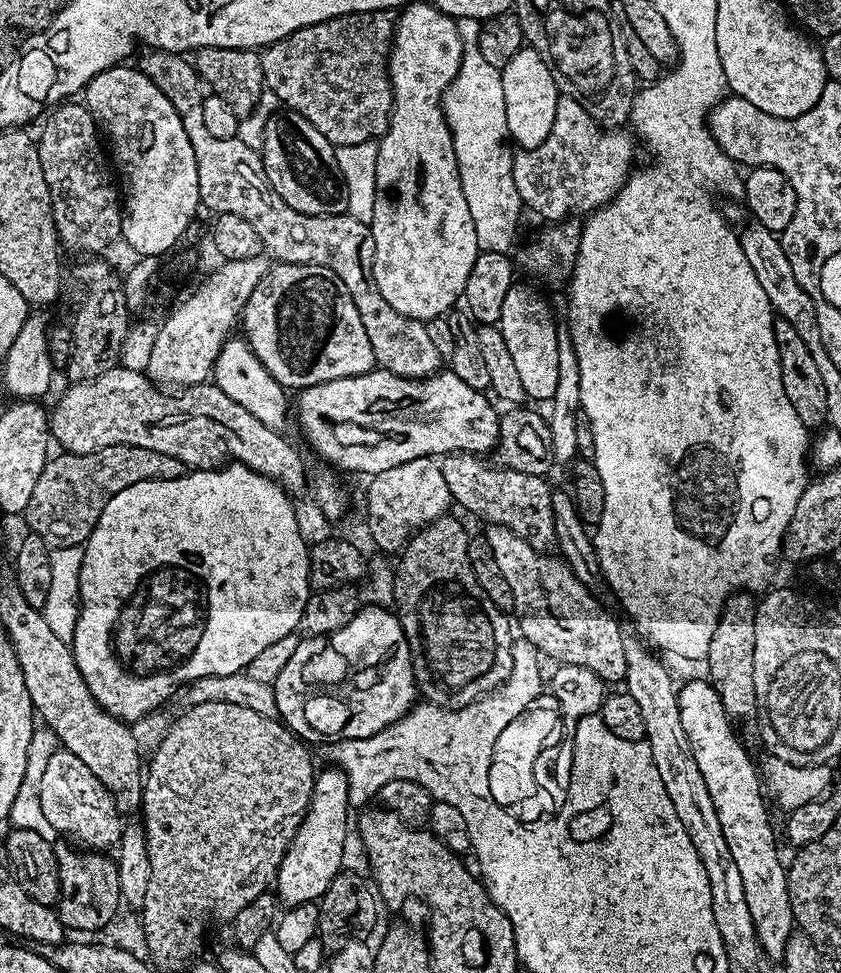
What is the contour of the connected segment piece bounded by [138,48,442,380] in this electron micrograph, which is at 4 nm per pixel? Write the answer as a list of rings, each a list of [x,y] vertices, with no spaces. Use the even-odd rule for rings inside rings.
[[[149,48],[143,54],[145,56],[138,61],[140,71],[156,83],[166,98],[170,98],[174,110],[178,110],[178,118],[182,118],[186,138],[190,138],[190,146],[194,146],[201,205],[205,209],[208,207],[212,214],[225,212],[246,218],[246,222],[254,226],[261,245],[273,257],[276,255],[277,261],[317,264],[333,272],[342,286],[346,286],[350,298],[354,298],[354,306],[358,306],[358,318],[362,318],[366,338],[370,338],[370,350],[374,350],[376,363],[383,371],[411,380],[423,380],[425,376],[441,371],[442,358],[438,350],[434,350],[434,342],[430,342],[427,323],[398,314],[398,310],[394,310],[394,306],[382,298],[374,282],[374,238],[371,227],[347,214],[307,216],[286,206],[286,202],[282,202],[282,198],[278,198],[276,191],[268,185],[264,162],[257,149],[246,146],[246,142],[238,138],[213,138],[210,130],[206,130],[202,122],[202,102],[206,88],[193,61],[181,53],[157,48]]]

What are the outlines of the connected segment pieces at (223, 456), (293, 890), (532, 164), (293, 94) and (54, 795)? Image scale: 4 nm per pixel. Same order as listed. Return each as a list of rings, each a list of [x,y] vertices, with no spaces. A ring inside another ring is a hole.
[[[123,366],[106,370],[93,380],[81,380],[67,385],[60,401],[50,412],[50,436],[61,444],[64,452],[94,454],[106,446],[142,446],[142,450],[158,450],[158,454],[170,454],[192,470],[218,468],[229,461],[244,464],[250,470],[270,478],[289,494],[297,494],[304,488],[304,462],[291,444],[277,429],[266,426],[250,414],[250,410],[238,406],[234,398],[222,394],[215,382],[192,384],[175,394],[165,394],[148,379],[144,372],[135,372]]]
[[[324,766],[315,773],[306,814],[288,842],[276,871],[274,895],[285,909],[292,909],[309,899],[308,892],[322,894],[345,867],[344,847],[348,844],[348,783],[344,771]]]
[[[560,96],[558,98],[558,106],[554,114],[554,126],[550,126],[550,134],[546,138],[546,142],[542,142],[542,146],[534,146],[533,148],[526,148],[517,151],[512,158],[512,173],[514,174],[514,186],[520,195],[520,203],[525,209],[528,208],[532,212],[537,212],[538,215],[544,219],[544,222],[563,222],[573,214],[580,214],[576,212],[584,212],[583,214],[591,214],[597,208],[603,208],[605,204],[609,204],[612,199],[618,194],[618,190],[623,184],[628,181],[630,173],[633,171],[632,159],[636,156],[636,148],[638,144],[631,135],[630,137],[624,133],[624,130],[605,130],[597,124],[594,118],[590,118],[590,114],[586,114],[586,110],[582,110],[582,106],[578,106],[578,102],[574,102],[574,98],[569,96]]]
[[[388,10],[351,12],[299,28],[294,34],[269,44],[260,52],[265,89],[273,92],[289,112],[302,114],[322,138],[335,147],[351,146],[367,140],[379,141],[392,121],[392,81],[388,79],[388,53],[397,21]]]
[[[67,750],[50,754],[46,770],[42,773],[40,801],[46,822],[50,822],[50,826],[54,826],[61,837],[88,850],[112,850],[119,845],[122,814],[117,810],[114,798],[106,786],[102,786],[102,782],[90,774],[82,758],[74,758],[74,754]]]

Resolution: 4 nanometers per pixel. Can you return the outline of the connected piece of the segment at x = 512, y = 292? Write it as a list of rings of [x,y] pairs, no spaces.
[[[514,282],[510,290],[506,290],[498,327],[502,330],[502,338],[506,338],[506,347],[510,349],[512,361],[522,381],[522,390],[529,401],[551,401],[558,387],[557,323],[557,317],[552,317],[551,306],[534,289]]]

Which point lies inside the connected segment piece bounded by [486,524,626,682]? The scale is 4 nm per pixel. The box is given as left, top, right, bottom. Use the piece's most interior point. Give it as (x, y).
(564, 620)

